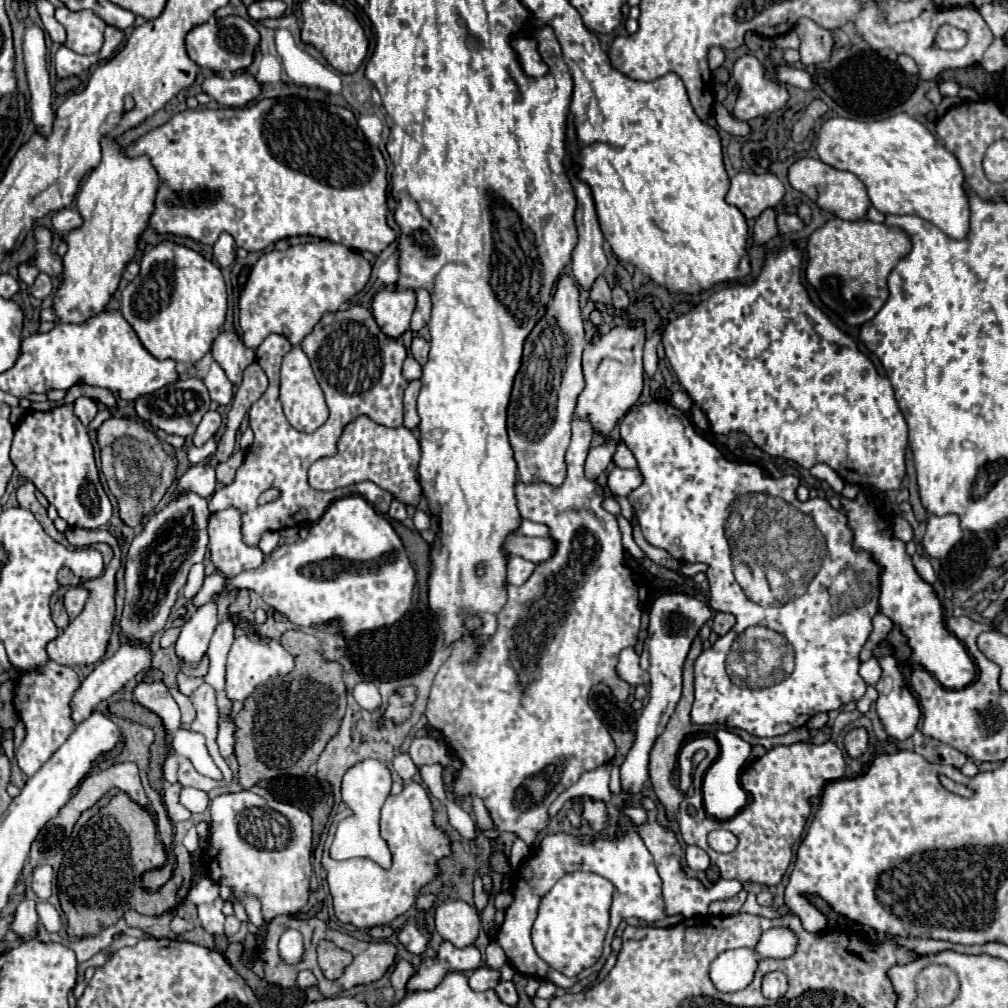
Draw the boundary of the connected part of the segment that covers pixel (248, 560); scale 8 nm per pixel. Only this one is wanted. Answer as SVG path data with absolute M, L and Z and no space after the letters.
M234 506L210 516L208 536L212 564L224 576L236 576L244 570L254 570L264 560L264 554L258 546L248 546L242 540L242 518L240 510Z

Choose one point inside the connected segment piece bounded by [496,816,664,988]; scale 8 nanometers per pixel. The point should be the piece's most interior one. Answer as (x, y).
(626, 861)

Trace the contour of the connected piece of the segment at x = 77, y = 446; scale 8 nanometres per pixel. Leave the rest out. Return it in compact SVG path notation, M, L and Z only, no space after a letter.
M62 404L46 412L28 412L14 430L10 460L20 476L30 480L48 498L70 528L90 530L110 520L112 504L98 478L88 428L78 420L72 406L74 404Z

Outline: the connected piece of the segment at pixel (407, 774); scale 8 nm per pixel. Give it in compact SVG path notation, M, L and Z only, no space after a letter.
M398 754L392 764L394 764L394 770L398 772L398 776L400 776L404 782L410 782L412 776L418 772L416 764L412 762L412 758L410 758L408 754Z

